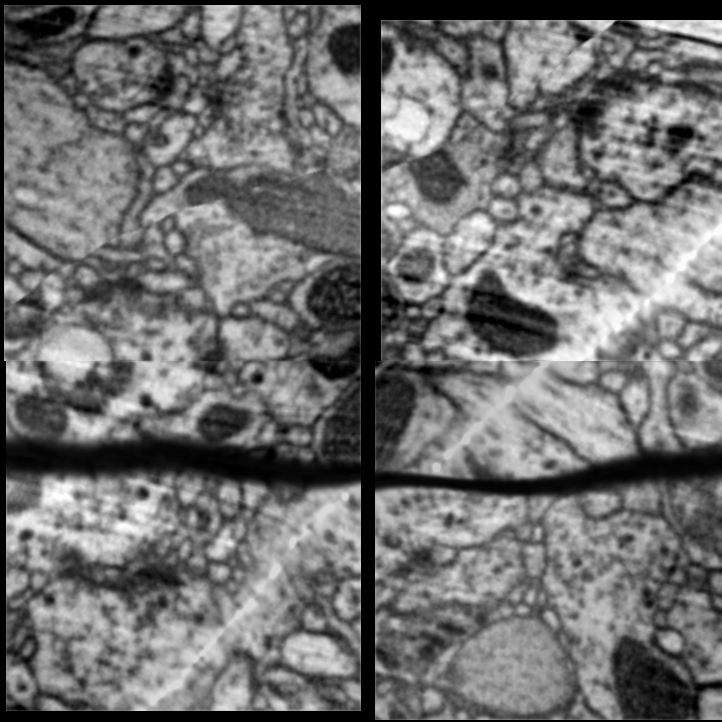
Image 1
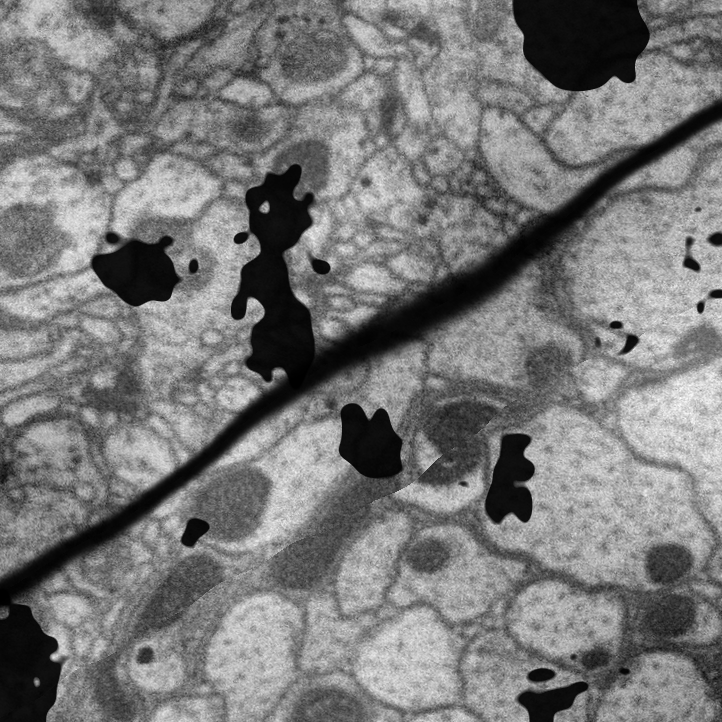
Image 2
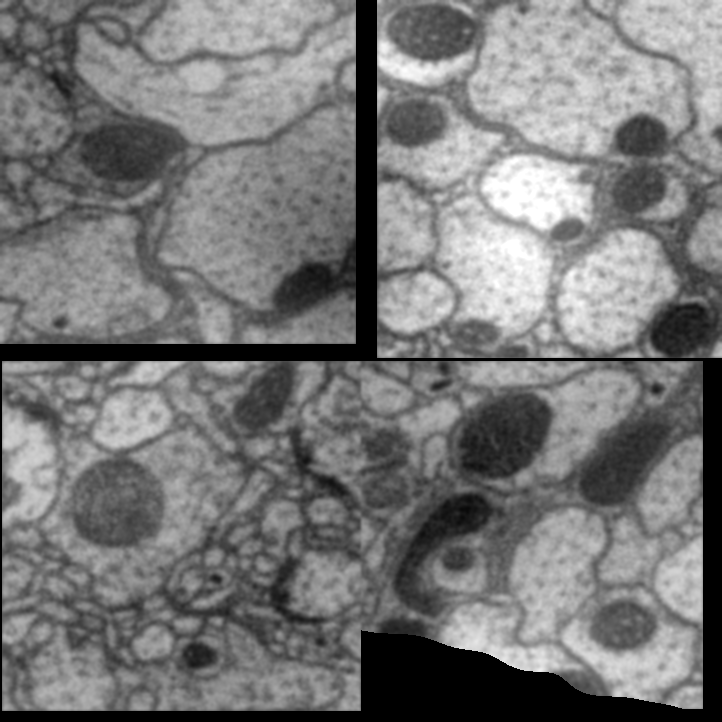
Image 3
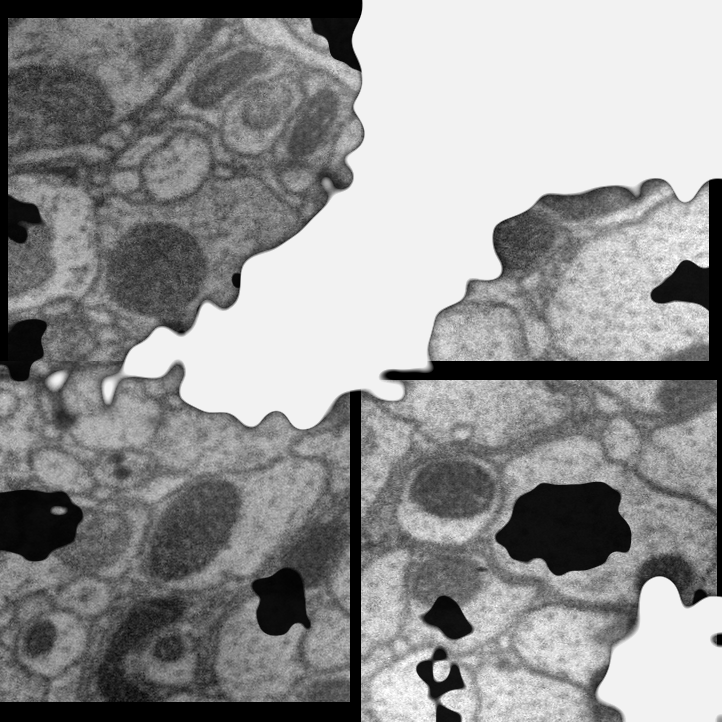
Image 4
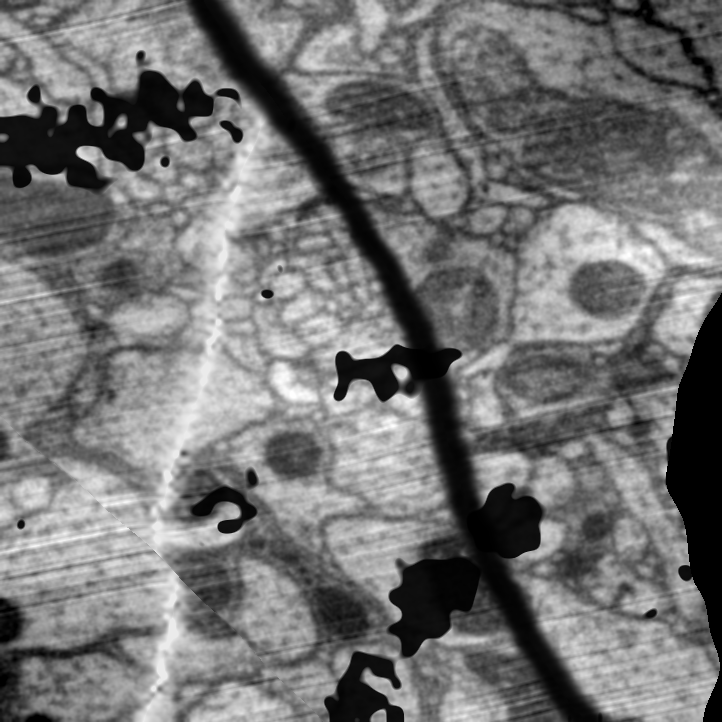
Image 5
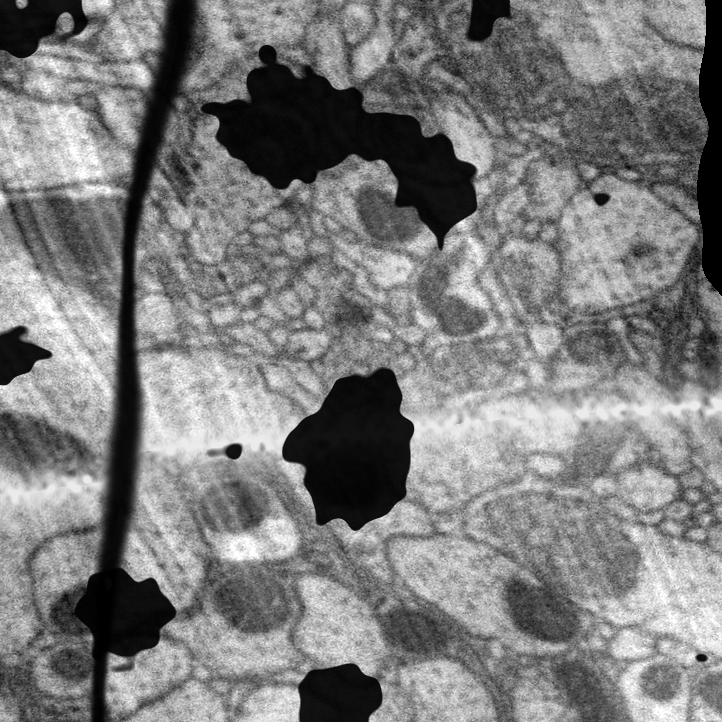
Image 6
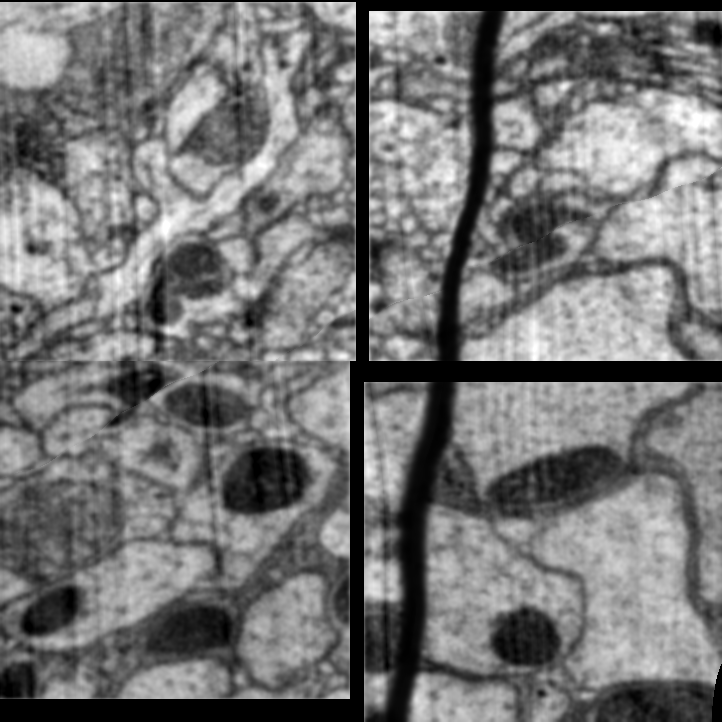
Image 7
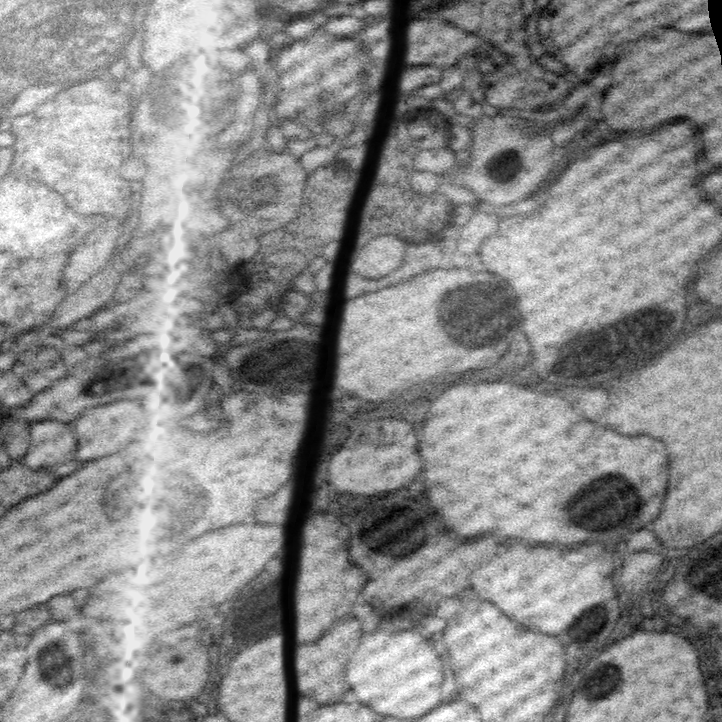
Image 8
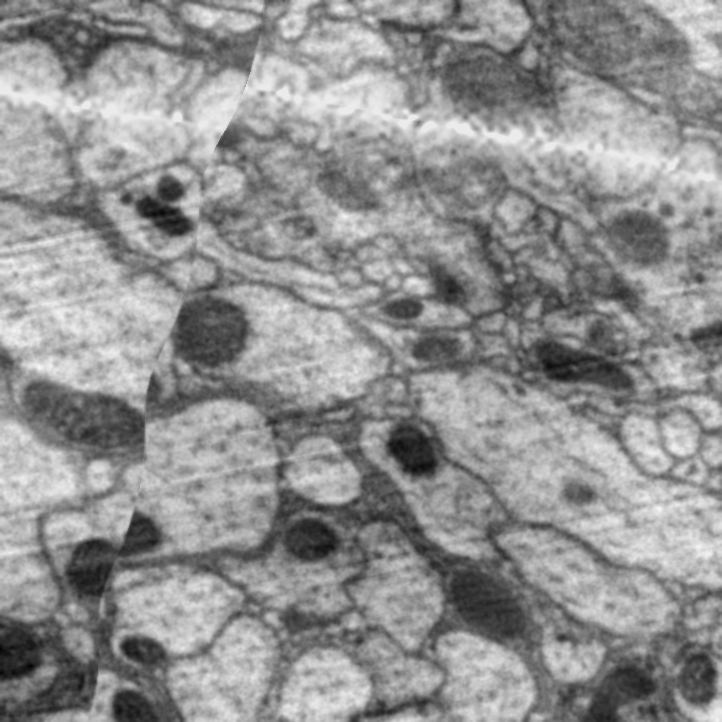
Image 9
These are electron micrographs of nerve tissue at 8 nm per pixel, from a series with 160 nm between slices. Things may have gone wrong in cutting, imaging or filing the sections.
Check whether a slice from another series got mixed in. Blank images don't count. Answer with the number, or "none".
1

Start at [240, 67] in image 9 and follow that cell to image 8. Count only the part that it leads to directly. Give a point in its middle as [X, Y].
[437, 43]

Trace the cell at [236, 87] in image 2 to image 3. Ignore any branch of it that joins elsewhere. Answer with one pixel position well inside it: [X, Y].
[148, 370]

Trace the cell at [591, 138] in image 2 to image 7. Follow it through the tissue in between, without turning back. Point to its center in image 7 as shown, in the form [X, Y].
[617, 144]

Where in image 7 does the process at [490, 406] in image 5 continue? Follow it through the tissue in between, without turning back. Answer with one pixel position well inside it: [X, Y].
[180, 212]

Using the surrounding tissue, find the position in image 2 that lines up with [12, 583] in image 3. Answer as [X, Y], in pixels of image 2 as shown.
[73, 341]

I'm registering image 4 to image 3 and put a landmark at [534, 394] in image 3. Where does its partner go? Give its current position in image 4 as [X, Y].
[232, 478]

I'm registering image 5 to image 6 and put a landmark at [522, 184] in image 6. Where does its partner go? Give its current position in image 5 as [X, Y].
[484, 210]

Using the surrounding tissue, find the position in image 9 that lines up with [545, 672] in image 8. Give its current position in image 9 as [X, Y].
[180, 692]

